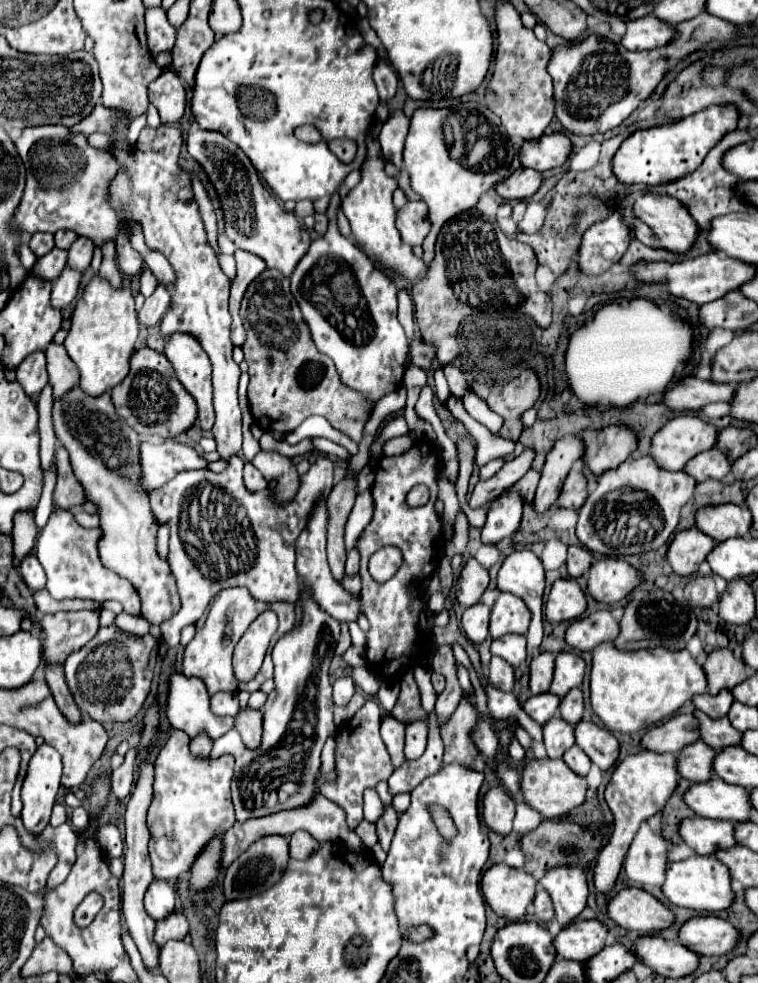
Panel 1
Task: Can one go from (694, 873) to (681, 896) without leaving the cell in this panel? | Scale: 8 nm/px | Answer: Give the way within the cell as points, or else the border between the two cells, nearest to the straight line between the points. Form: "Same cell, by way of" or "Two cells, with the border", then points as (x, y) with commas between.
Same cell, by way of (692, 890)

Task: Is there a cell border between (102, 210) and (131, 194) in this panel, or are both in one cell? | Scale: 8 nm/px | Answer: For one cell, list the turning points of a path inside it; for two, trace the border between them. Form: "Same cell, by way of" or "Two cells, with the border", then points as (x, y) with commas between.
Two cells, with the border (120, 169), (117, 177), (110, 183), (108, 199), (112, 203), (113, 208), (122, 217), (133, 217), (138, 222)

